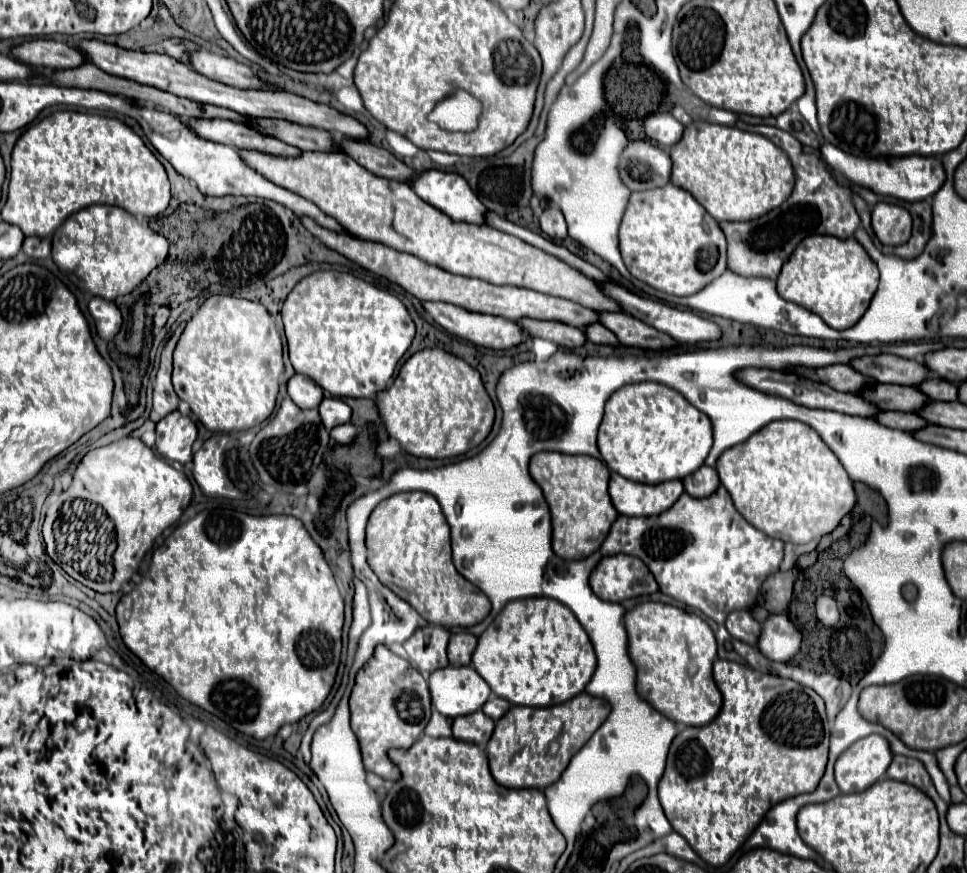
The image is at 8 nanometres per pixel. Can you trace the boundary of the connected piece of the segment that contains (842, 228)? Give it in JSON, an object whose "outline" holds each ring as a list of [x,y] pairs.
{"outline":[[[746,126],[750,132],[762,134],[770,138],[778,148],[788,152],[794,172],[796,172],[796,186],[792,196],[778,206],[776,210],[768,212],[766,216],[752,220],[752,222],[720,222],[720,228],[728,240],[728,268],[742,276],[764,276],[776,280],[782,264],[790,258],[796,248],[796,240],[804,240],[812,234],[830,234],[836,238],[852,238],[856,228],[860,226],[860,216],[852,204],[852,190],[836,182],[834,172],[826,168],[824,160],[820,162],[818,154],[804,154],[802,144],[790,134],[774,126]]]}

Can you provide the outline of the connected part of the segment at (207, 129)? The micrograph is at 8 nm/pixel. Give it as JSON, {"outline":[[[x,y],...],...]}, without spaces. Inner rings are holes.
{"outline":[[[192,120],[190,128],[210,140],[210,142],[218,142],[218,144],[226,144],[226,146],[234,146],[238,150],[256,150],[256,152],[268,152],[270,156],[282,156],[282,158],[294,158],[300,156],[300,150],[290,146],[290,144],[282,144],[282,140],[270,140],[270,136],[258,136],[258,132],[250,132],[250,128],[230,122],[230,120]]]}

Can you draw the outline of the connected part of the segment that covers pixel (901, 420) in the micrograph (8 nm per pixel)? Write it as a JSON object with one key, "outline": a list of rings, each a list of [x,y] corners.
{"outline":[[[880,412],[876,416],[876,420],[888,428],[898,428],[898,430],[906,430],[906,432],[916,432],[916,430],[922,430],[924,426],[928,426],[928,422],[922,416],[910,414],[910,412]]]}

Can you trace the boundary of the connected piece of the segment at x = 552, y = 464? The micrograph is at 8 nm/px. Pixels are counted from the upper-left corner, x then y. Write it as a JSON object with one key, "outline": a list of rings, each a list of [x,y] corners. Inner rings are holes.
{"outline":[[[540,452],[530,460],[530,474],[544,490],[552,514],[552,548],[560,558],[582,560],[596,552],[606,540],[610,526],[618,518],[608,494],[610,470],[590,456],[568,456],[558,452]]]}

